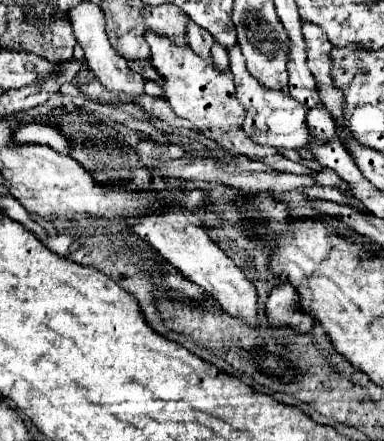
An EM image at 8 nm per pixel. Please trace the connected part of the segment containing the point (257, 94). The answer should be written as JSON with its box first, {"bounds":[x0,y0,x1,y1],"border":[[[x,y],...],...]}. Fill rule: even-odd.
{"bounds":[230,47,308,149],"border":[[[240,47],[230,49],[230,69],[236,83],[236,97],[246,107],[246,119],[244,119],[244,133],[260,143],[270,147],[286,147],[286,149],[300,149],[308,147],[308,127],[306,127],[306,109],[290,95],[282,95],[282,91],[270,91],[264,89],[246,69],[244,57],[240,53]]]}

